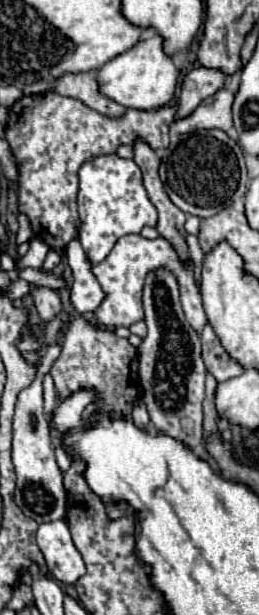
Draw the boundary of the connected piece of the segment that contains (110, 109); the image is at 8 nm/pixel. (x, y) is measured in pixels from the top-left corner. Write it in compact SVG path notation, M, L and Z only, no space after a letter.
M94 72L64 74L60 80L54 80L54 82L36 82L32 86L24 86L26 94L44 94L48 90L60 92L62 96L78 98L88 108L92 108L108 118L120 118L126 110L126 108L120 108L118 104L112 104L112 100L108 100L106 96L100 96Z

